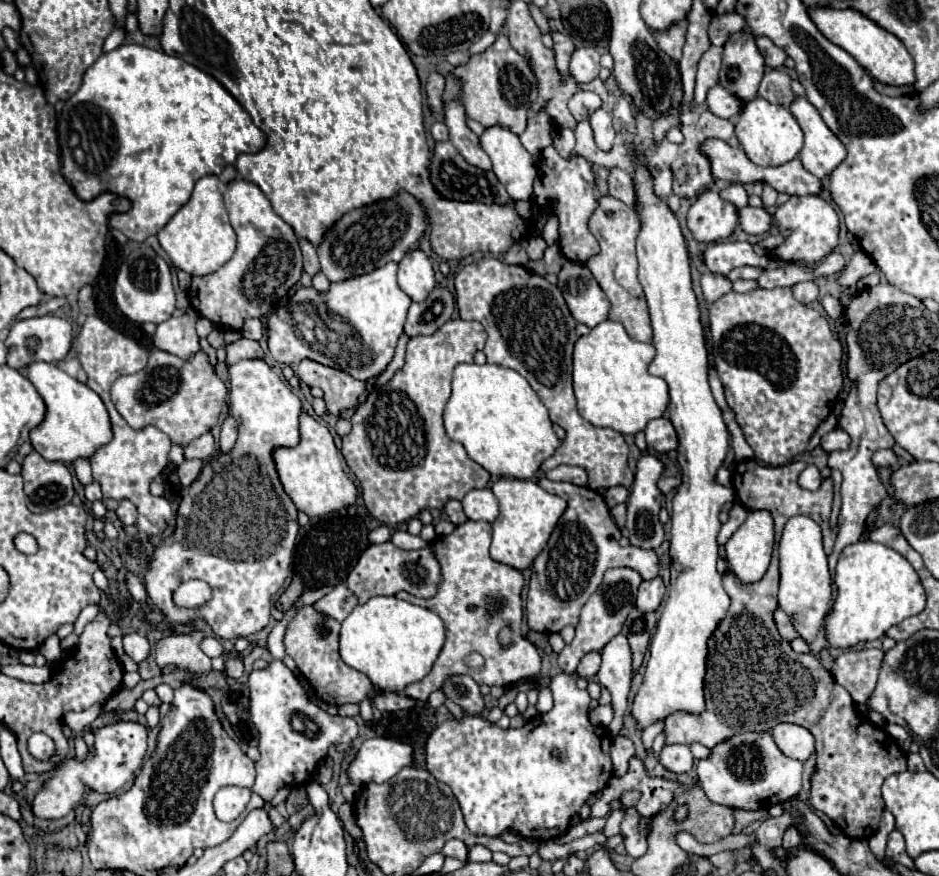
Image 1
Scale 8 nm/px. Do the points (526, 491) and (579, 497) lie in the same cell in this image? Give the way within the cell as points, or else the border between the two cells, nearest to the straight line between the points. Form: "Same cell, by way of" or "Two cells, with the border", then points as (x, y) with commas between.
Two cells, with the border (545, 548), (555, 526), (557, 526), (563, 512), (566, 510), (567, 501), (556, 494), (549, 494), (549, 492), (543, 490), (537, 480)

